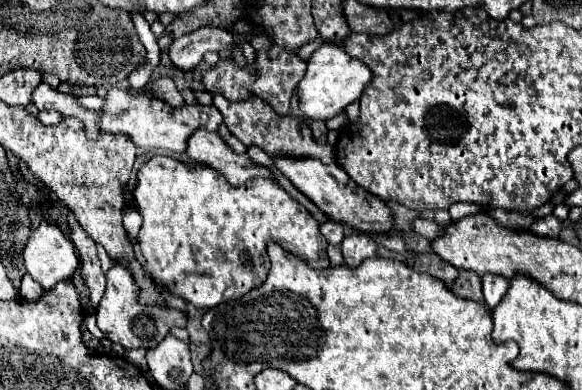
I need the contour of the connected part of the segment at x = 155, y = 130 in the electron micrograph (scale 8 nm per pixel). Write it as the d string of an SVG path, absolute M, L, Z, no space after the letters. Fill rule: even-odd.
M109 89L107 105L101 115L101 129L111 133L125 133L133 139L137 147L143 149L165 149L175 153L185 153L189 137L201 129L201 125L209 131L219 131L223 123L223 117L215 105L203 107L203 105L185 105L181 109L173 109L161 99L149 99L147 95L129 95L123 89Z

